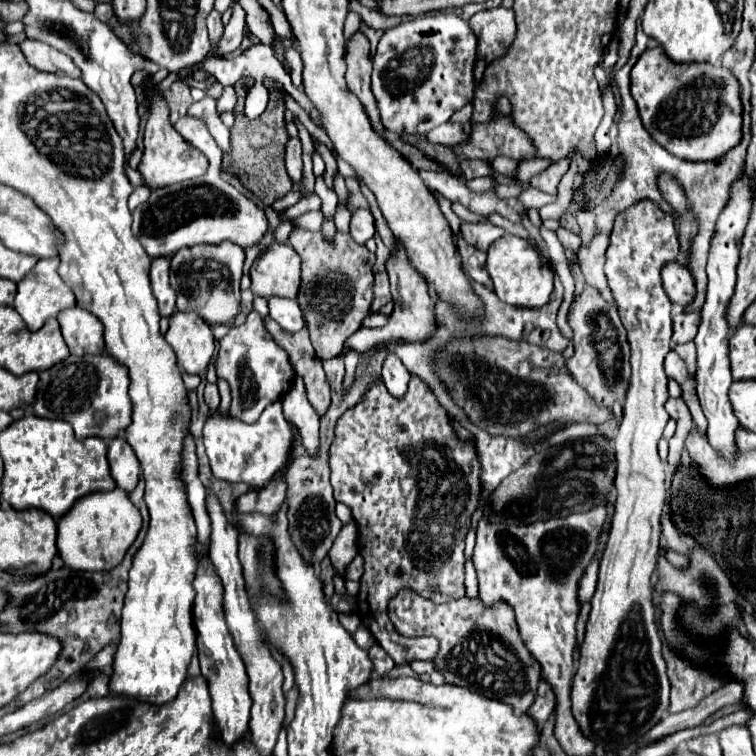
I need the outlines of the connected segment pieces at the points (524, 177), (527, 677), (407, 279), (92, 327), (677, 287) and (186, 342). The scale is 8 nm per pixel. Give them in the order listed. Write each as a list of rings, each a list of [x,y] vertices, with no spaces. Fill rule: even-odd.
[[[547,158],[523,161],[518,165],[515,178],[520,181],[528,182],[533,176],[541,173],[550,165],[551,162]]]
[[[403,590],[389,602],[389,618],[405,637],[435,636],[439,640],[439,652],[433,664],[447,684],[469,686],[485,698],[509,704],[515,714],[525,714],[533,704],[541,682],[541,666],[525,650],[513,622],[511,606],[499,602],[493,608],[485,608],[479,598],[467,596],[449,604],[433,604]]]
[[[395,240],[395,252],[387,258],[387,274],[389,274],[389,282],[391,282],[391,296],[393,296],[393,312],[389,316],[389,322],[383,328],[359,328],[353,336],[347,338],[345,346],[343,346],[343,354],[347,354],[349,350],[355,350],[357,354],[369,350],[375,342],[395,342],[399,338],[403,340],[425,340],[433,328],[435,328],[435,302],[429,296],[429,288],[427,288],[427,280],[409,264],[407,252],[401,246],[399,240]]]
[[[73,306],[59,316],[63,338],[71,354],[103,354],[103,324],[89,310]]]
[[[673,262],[665,266],[661,276],[663,276],[663,288],[673,304],[685,308],[695,300],[695,292],[697,292],[695,282],[691,272],[685,266],[681,266],[679,262]]]
[[[175,312],[169,318],[165,340],[177,354],[179,366],[189,374],[203,374],[213,358],[215,344],[211,326],[193,312]]]

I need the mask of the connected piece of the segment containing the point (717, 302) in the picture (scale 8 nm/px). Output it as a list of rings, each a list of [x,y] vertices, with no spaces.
[[[743,174],[741,180],[737,180],[733,186],[731,202],[725,206],[725,210],[721,212],[721,216],[717,220],[717,232],[711,242],[711,252],[709,252],[709,262],[707,262],[707,276],[709,276],[707,300],[701,310],[701,324],[699,324],[699,332],[695,336],[697,396],[699,396],[705,416],[709,420],[709,428],[707,428],[709,442],[713,442],[713,446],[717,446],[717,450],[721,454],[725,454],[725,458],[733,458],[733,454],[737,452],[735,430],[739,428],[739,422],[733,414],[733,408],[731,408],[731,402],[727,396],[727,392],[733,384],[731,366],[729,366],[729,338],[731,338],[733,330],[729,328],[729,322],[727,322],[727,308],[735,294],[735,282],[737,282],[735,270],[737,270],[737,258],[739,258],[739,248],[741,248],[741,234],[745,232],[745,222],[749,220],[749,202],[751,202],[749,178],[745,178],[745,174]]]

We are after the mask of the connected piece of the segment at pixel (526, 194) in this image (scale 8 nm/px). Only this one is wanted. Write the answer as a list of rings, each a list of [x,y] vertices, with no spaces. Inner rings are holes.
[[[527,188],[527,190],[523,190],[523,194],[519,196],[519,200],[525,204],[525,208],[527,208],[527,210],[529,210],[529,208],[537,208],[537,210],[539,210],[541,206],[555,202],[555,200],[557,200],[557,196],[545,194],[545,192],[535,190],[535,188]]]

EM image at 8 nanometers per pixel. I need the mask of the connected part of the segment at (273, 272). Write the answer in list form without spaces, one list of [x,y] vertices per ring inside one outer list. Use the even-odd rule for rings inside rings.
[[[273,242],[251,266],[251,292],[255,296],[295,298],[301,282],[301,258],[289,246]]]

